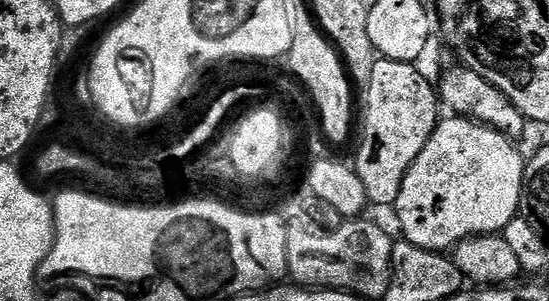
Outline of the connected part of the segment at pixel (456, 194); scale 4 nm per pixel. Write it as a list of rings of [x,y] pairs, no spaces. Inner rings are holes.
[[[470,118],[446,119],[435,128],[432,138],[428,138],[428,146],[420,150],[420,158],[412,162],[404,178],[404,186],[400,186],[398,200],[392,205],[393,211],[398,211],[401,235],[408,243],[441,253],[453,249],[454,245],[471,236],[501,233],[508,222],[519,215],[518,203],[522,197],[522,179],[527,166],[527,161],[524,156],[522,160],[514,145],[517,143],[511,137]]]

